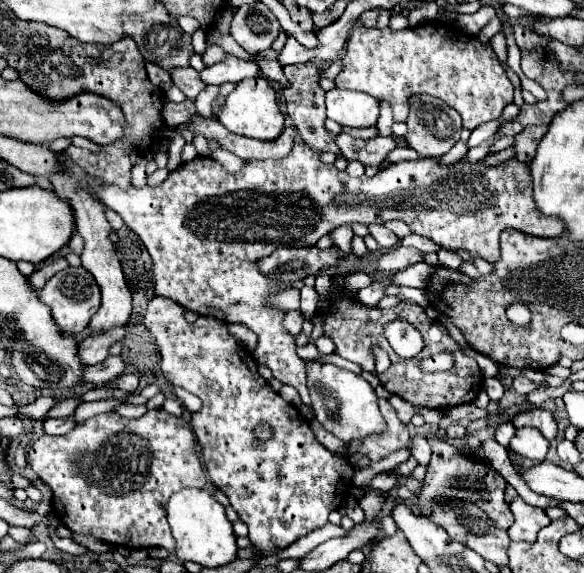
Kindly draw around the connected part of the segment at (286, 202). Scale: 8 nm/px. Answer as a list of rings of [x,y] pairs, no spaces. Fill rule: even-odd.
[[[297,142],[283,160],[253,160],[243,166],[241,172],[229,174],[225,168],[209,156],[199,156],[181,164],[167,180],[155,188],[117,188],[113,184],[93,186],[93,194],[113,208],[125,224],[143,240],[153,258],[155,294],[165,296],[185,310],[201,316],[213,316],[223,322],[239,322],[259,336],[259,346],[253,358],[265,364],[277,380],[293,386],[301,402],[311,406],[309,390],[305,386],[305,362],[295,352],[295,338],[283,328],[285,312],[269,304],[269,296],[289,288],[287,282],[275,282],[267,278],[257,262],[277,248],[313,246],[317,240],[343,224],[385,224],[389,220],[403,220],[415,234],[433,240],[445,250],[465,250],[471,256],[479,256],[487,262],[499,260],[499,234],[505,228],[515,228],[531,236],[553,238],[565,230],[565,222],[557,216],[545,216],[535,200],[531,186],[531,172],[527,162],[515,158],[497,166],[485,166],[479,162],[455,162],[441,164],[439,158],[419,158],[411,162],[397,162],[381,168],[373,178],[351,178],[347,172],[339,172],[333,164],[323,164],[319,152],[313,152],[307,144]]]

